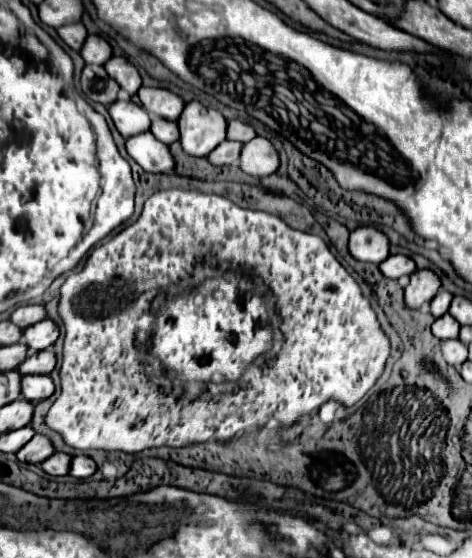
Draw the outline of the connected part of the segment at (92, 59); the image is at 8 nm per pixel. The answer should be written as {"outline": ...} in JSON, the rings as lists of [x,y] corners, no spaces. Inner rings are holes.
{"outline":[[[88,36],[80,50],[80,56],[86,64],[104,64],[112,56],[112,48],[100,36]]]}

